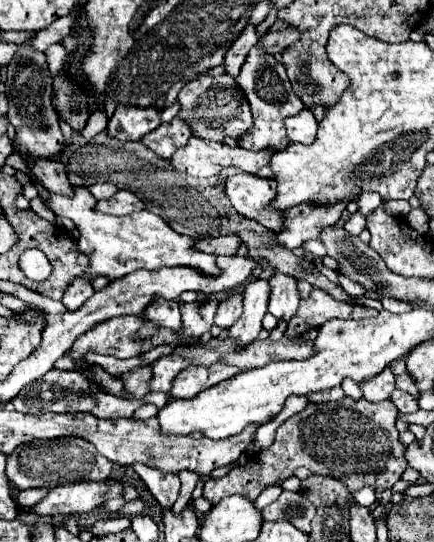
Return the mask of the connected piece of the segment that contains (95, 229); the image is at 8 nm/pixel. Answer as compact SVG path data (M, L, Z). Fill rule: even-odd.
M73 186L73 196L59 196L55 192L49 192L49 198L43 202L55 216L73 220L77 230L81 232L77 246L89 258L89 272L85 272L83 276L89 282L93 282L97 276L117 280L135 270L159 270L165 266L193 266L205 274L219 274L213 254L193 250L193 240L189 236L177 234L161 216L153 212L143 210L129 216L111 216L97 212L97 198L85 186Z

